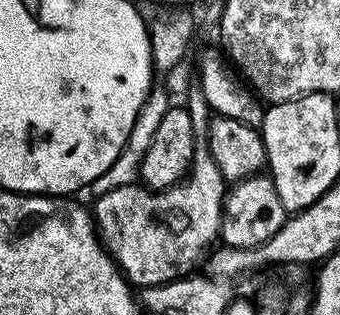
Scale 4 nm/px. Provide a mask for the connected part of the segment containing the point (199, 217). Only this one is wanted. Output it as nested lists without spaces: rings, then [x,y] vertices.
[[[198,80],[189,84],[184,107],[190,112],[196,137],[192,167],[184,179],[166,190],[149,190],[143,184],[114,188],[99,195],[95,199],[96,207],[93,205],[90,210],[100,243],[136,288],[161,286],[177,278],[189,277],[200,257],[202,262],[220,238],[226,183],[218,164],[210,157],[210,107]]]

